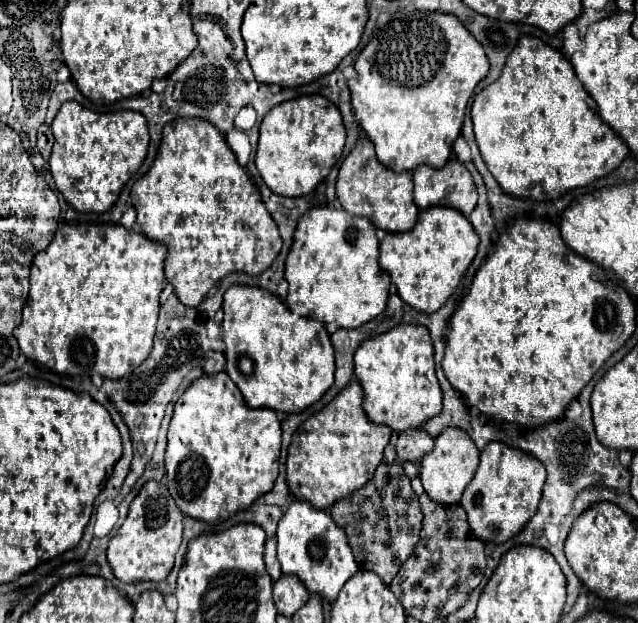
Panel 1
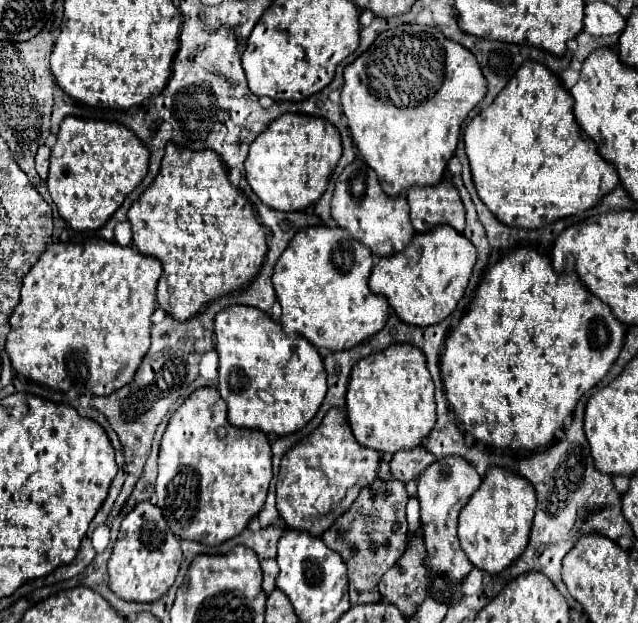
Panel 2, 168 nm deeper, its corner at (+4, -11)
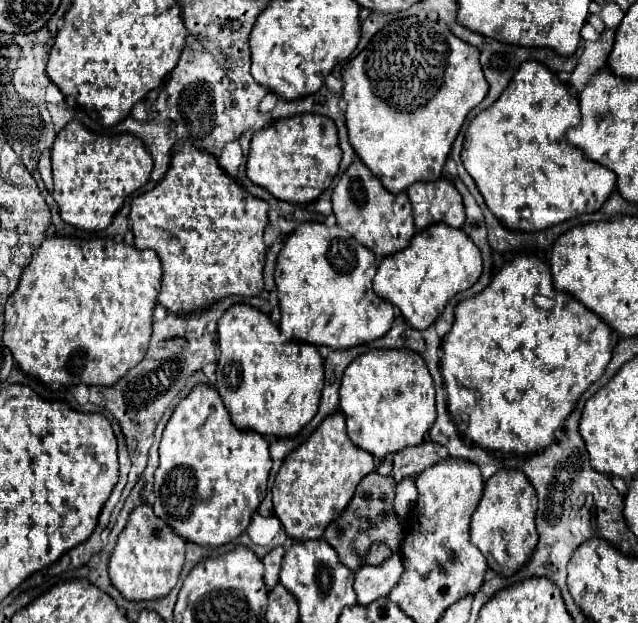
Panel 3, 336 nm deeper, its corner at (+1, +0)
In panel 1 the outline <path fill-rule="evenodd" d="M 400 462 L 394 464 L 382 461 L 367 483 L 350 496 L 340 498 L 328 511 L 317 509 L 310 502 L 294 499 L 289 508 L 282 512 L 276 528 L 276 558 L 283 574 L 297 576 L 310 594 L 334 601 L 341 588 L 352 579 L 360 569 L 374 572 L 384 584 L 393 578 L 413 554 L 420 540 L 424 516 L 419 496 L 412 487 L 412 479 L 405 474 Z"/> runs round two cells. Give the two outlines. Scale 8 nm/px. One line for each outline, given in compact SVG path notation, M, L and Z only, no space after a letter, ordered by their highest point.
M382 461L365 485L350 496L340 498L329 509L334 523L346 532L346 540L360 569L374 572L388 585L413 554L424 521L419 496L401 465Z
M294 499L288 507L282 512L276 528L276 558L283 574L297 576L310 594L316 594L319 598L330 601L336 600L341 588L360 570L346 540L346 532L334 523L329 510L317 509L310 502L301 499Z

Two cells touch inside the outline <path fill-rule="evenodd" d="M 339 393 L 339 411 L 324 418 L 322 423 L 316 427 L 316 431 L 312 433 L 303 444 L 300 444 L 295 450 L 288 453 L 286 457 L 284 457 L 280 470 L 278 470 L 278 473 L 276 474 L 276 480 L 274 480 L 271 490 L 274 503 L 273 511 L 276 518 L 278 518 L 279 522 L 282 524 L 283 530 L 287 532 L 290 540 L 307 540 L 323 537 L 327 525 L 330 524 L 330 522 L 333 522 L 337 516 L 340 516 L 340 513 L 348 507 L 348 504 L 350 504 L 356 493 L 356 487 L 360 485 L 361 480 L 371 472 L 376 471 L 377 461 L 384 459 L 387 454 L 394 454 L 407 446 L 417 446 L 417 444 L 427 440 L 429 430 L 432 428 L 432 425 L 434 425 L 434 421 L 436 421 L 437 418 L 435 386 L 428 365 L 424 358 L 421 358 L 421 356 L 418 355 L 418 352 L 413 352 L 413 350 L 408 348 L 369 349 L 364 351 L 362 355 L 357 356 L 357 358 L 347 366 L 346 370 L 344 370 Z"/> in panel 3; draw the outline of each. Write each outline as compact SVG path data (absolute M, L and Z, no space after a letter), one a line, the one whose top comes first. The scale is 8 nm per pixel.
M408 348L369 349L350 363L342 377L339 411L346 419L350 440L375 456L377 461L407 446L417 446L428 438L437 413L435 386L424 358Z
M341 411L328 415L303 444L284 457L272 486L273 511L289 539L323 537L327 525L348 507L356 487L371 472L377 459L358 448L348 437L346 419Z

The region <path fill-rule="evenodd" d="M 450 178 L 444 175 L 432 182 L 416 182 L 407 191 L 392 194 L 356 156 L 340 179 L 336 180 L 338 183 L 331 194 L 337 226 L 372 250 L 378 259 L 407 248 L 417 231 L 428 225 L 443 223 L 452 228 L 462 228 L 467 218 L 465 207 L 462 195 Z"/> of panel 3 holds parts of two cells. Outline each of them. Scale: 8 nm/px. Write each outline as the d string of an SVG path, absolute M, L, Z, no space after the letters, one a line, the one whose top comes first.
M357 156L336 181L338 183L331 194L331 203L338 227L344 228L351 237L355 237L360 244L372 250L378 259L407 248L417 233L407 191L398 194L388 192L388 189L384 188L380 180L373 176L368 166Z
M444 175L439 180L416 182L407 188L417 231L439 223L452 228L464 225L467 217L462 195L450 178Z

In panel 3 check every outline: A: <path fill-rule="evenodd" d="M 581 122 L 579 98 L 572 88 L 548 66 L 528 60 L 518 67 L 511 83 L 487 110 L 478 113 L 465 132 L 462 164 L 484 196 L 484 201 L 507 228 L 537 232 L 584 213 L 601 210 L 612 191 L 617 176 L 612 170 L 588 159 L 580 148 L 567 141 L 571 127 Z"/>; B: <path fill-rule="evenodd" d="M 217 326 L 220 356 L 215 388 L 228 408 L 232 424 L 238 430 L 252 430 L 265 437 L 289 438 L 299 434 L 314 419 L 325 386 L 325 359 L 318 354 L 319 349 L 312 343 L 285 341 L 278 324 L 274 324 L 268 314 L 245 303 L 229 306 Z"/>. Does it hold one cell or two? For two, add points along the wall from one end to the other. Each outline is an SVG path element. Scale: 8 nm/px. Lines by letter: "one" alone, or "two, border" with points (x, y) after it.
A: one
B: one

